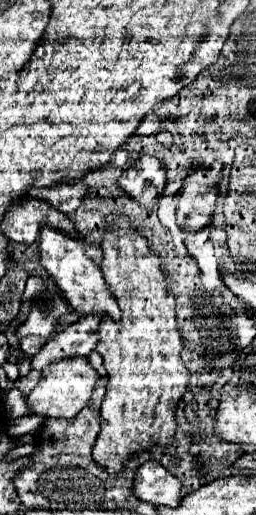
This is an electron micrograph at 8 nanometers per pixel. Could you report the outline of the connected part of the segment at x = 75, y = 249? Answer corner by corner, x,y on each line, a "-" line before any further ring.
44,227
40,233
40,263
48,271
48,275
54,279
56,287
62,291
62,297
66,299
68,307
76,311
78,315
106,315
114,321
120,319
122,311
116,305
112,293
108,291
108,285
100,273
100,269
94,265
94,261
86,255
82,239
72,239
52,227

